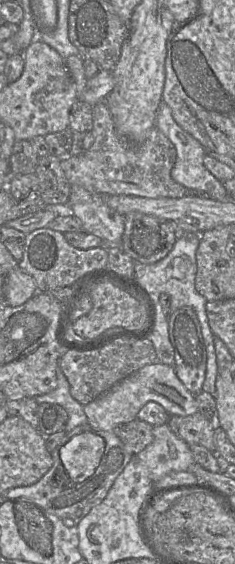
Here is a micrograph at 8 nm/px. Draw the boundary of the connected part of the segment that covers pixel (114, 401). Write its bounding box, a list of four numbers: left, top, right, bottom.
[84,363,198,431]

